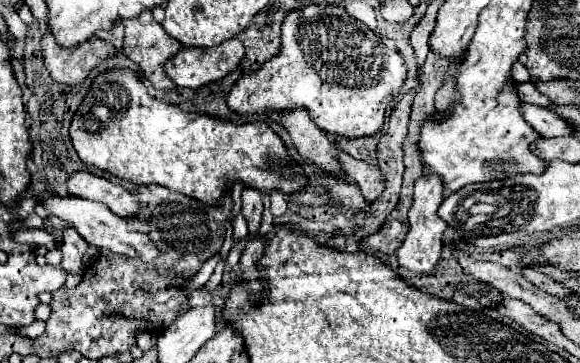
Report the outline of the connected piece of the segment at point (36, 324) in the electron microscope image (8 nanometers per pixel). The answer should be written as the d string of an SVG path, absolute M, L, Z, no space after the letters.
M35 319L31 325L27 325L27 327L19 327L17 333L25 335L25 337L41 337L41 333L45 333L45 321Z

